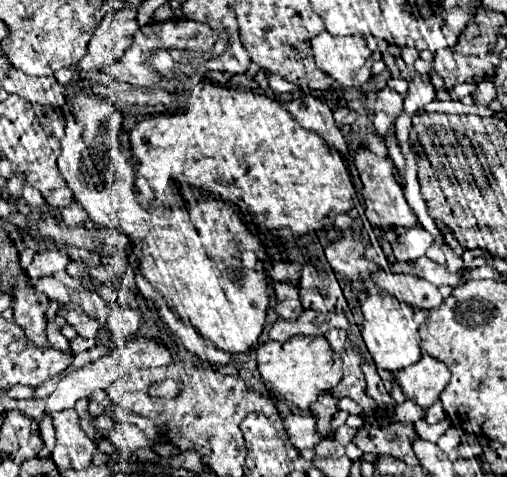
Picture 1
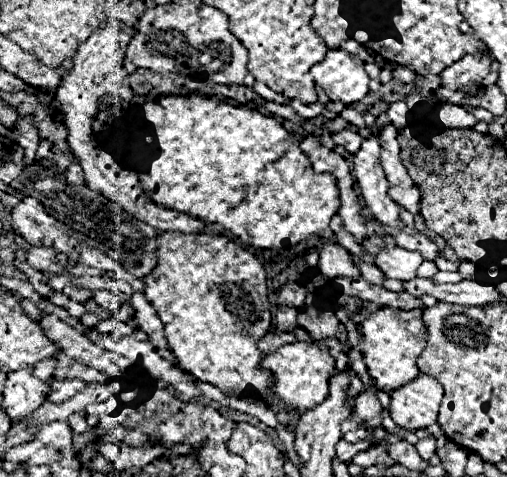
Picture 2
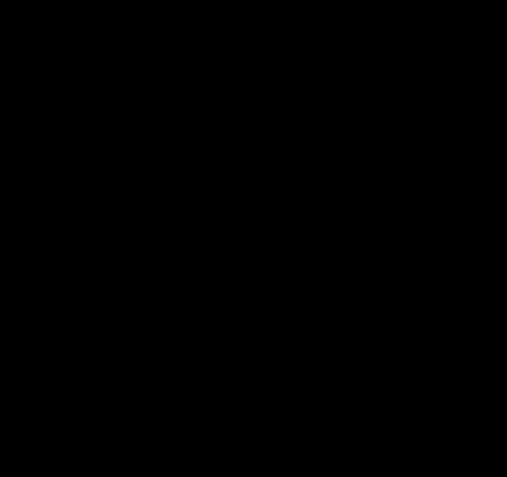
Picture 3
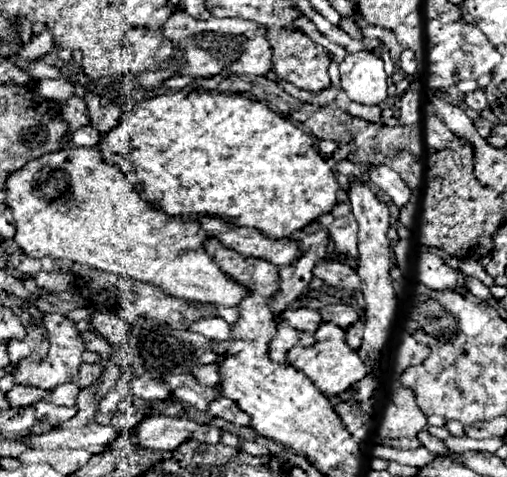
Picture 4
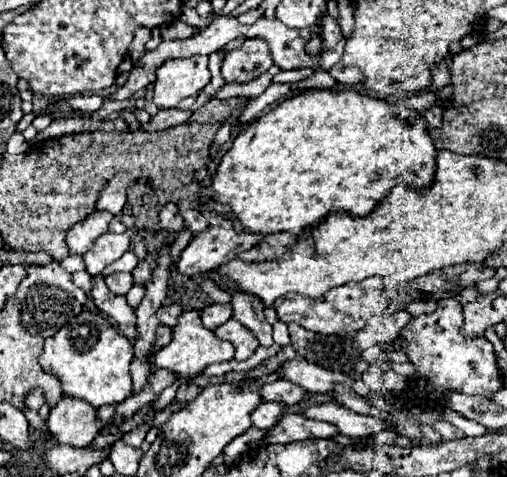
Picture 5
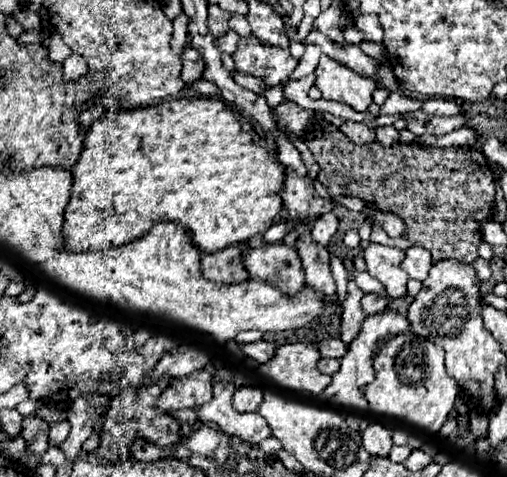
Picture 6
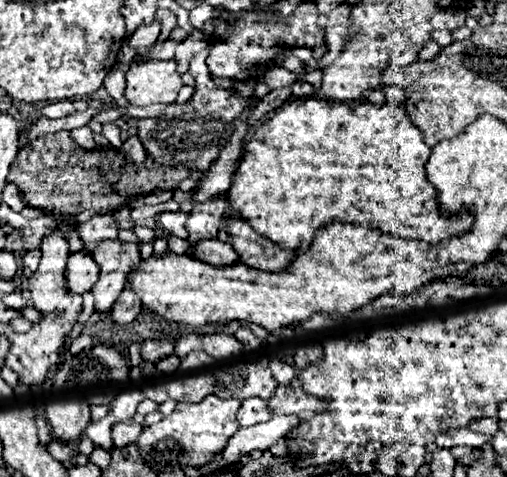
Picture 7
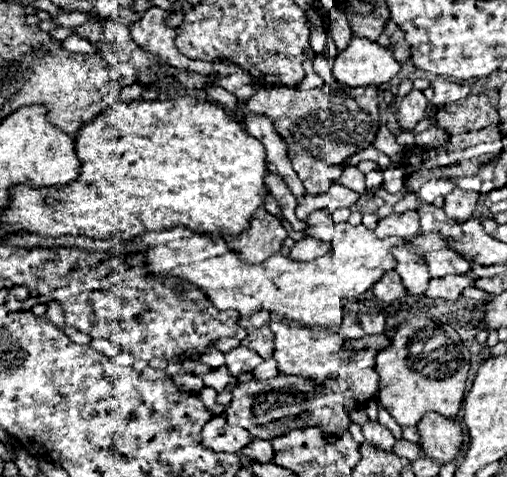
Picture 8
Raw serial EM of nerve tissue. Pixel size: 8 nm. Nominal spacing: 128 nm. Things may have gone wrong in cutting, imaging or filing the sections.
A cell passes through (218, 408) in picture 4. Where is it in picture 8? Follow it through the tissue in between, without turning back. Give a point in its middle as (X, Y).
(259, 450)

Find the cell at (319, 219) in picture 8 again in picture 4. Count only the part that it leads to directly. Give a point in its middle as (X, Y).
(344, 232)

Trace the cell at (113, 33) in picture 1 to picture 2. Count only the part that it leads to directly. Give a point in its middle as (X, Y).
(95, 98)

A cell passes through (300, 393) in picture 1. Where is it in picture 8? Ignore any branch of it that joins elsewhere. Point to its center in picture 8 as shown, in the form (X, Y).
(315, 353)

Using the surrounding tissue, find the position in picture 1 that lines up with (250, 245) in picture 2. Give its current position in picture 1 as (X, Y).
(256, 229)

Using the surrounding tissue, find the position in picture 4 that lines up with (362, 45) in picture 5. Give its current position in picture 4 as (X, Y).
(167, 43)

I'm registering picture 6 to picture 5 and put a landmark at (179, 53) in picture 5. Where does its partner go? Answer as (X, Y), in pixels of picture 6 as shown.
(336, 56)

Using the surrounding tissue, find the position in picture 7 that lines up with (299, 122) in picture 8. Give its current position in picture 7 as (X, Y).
(209, 118)

